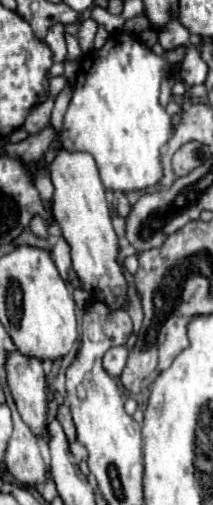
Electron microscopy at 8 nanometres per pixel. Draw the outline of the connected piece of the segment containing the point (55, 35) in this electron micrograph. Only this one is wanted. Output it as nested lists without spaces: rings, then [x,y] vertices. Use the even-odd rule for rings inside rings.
[[[54,24],[54,26],[48,30],[46,40],[48,40],[48,44],[52,46],[54,58],[56,58],[56,60],[64,60],[64,56],[62,56],[62,54],[58,56],[58,50],[56,50],[56,46],[62,46],[62,42],[64,42],[64,26],[62,26],[62,24]],[[54,42],[58,42],[58,44],[54,44]]]

